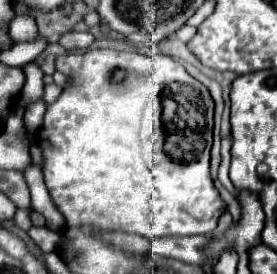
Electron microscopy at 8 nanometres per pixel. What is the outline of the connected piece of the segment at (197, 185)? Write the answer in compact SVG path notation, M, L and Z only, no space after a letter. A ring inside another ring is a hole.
M88 50L84 54L64 54L56 58L56 70L70 76L72 84L48 106L38 132L38 144L44 152L46 188L66 218L66 226L96 226L100 230L140 234L150 240L172 234L192 236L214 232L218 218L228 206L214 188L210 158L206 158L210 156L214 128L214 104L208 88L170 56L154 60L138 52ZM166 102L176 102L174 118L170 116L168 120L164 120ZM182 106L194 106L196 112L202 112L202 118L196 116L196 124L190 124L178 112ZM144 116L146 130L140 130Z

